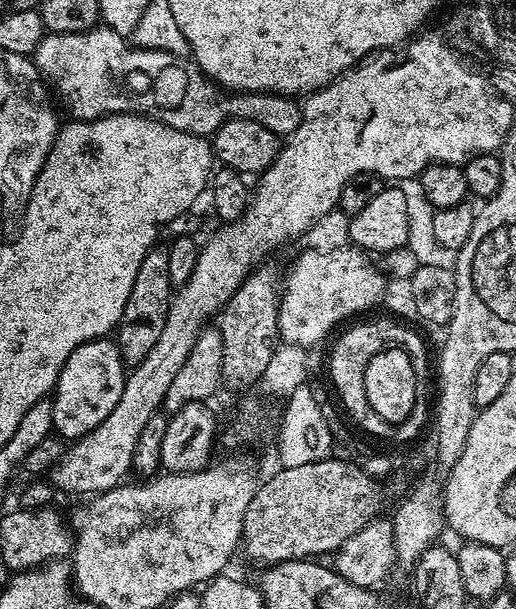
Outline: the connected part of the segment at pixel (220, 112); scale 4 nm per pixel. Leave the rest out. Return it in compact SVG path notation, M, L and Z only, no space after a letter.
M95 27L83 33L46 33L35 47L32 60L52 89L54 84L53 92L58 92L70 104L74 112L71 114L83 121L93 121L107 113L141 113L185 133L209 138L231 117L243 117L266 125L279 139L289 138L302 122L301 104L293 96L231 95L216 87L193 64L185 65L185 60L164 50L131 47L125 36L107 27Z

